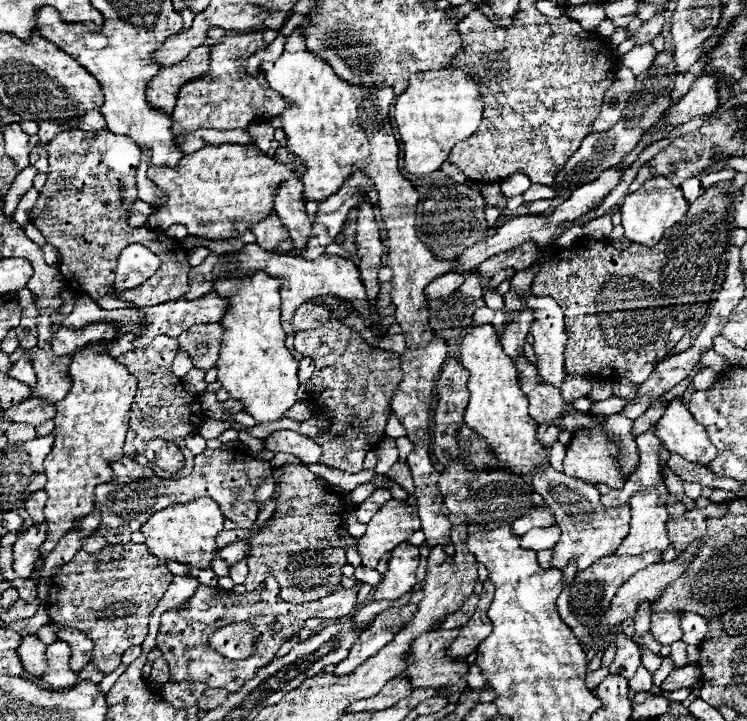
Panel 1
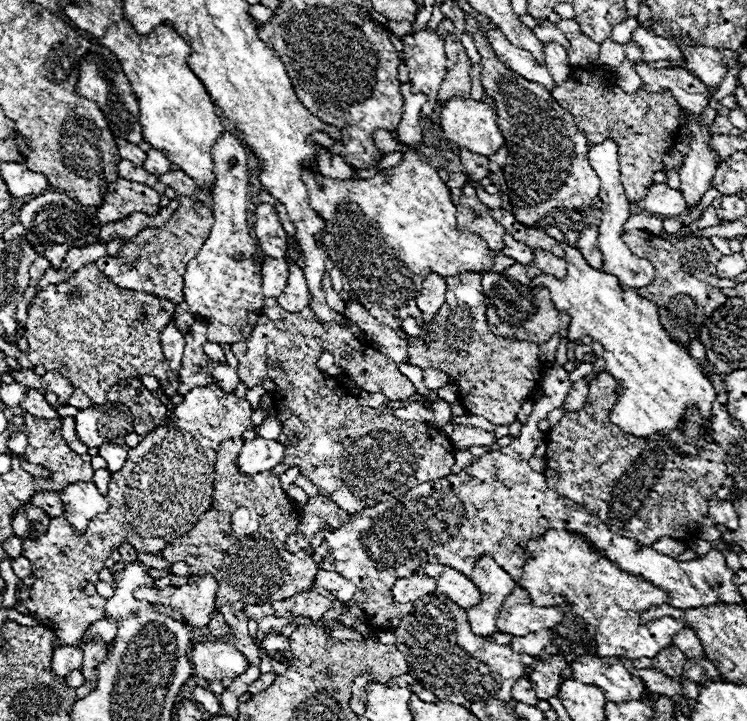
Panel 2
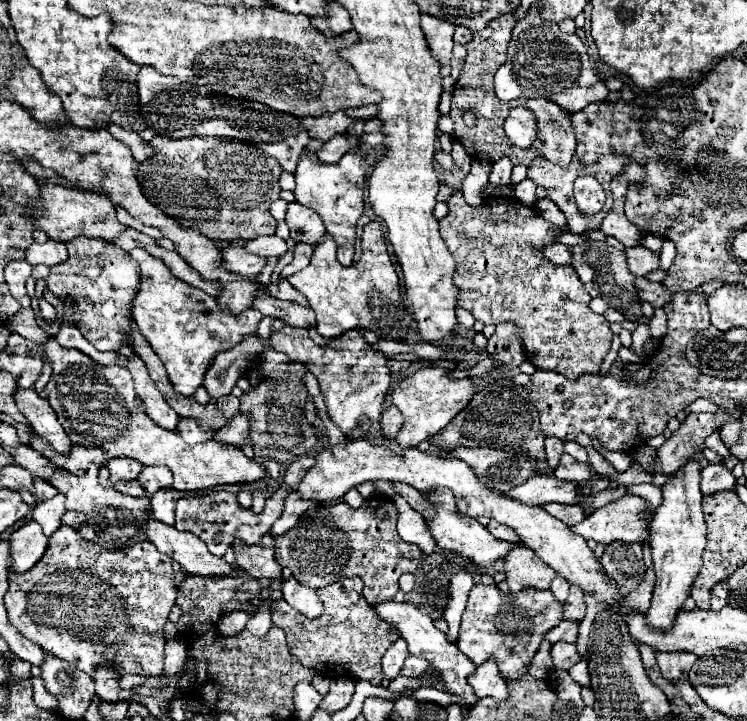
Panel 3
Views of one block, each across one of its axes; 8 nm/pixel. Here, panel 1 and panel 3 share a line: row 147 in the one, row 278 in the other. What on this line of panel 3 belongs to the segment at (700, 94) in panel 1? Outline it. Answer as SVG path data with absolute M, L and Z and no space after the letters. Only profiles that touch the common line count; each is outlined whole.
M636 278L636 288L642 302L650 302L654 308L664 306L668 298L672 298L672 292L662 282L650 282L648 278Z

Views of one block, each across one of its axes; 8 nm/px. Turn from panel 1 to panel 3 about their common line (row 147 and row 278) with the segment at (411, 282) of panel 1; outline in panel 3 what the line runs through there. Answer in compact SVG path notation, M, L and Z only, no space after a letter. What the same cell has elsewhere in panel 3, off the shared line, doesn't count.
M376 220L364 226L360 266L342 266L336 260L334 238L326 236L326 240L314 248L310 264L292 274L288 282L308 298L316 312L316 328L326 340L338 338L342 332L352 328L374 330L388 340L406 340L412 316L402 306L398 276L384 244L384 228Z

